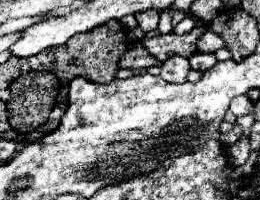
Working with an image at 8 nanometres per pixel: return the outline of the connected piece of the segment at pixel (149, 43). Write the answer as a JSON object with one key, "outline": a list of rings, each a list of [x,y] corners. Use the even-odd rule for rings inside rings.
{"outline":[[[199,21],[199,25],[187,35],[175,35],[175,33],[165,33],[163,35],[159,31],[149,31],[143,37],[143,47],[159,61],[165,61],[171,55],[191,57],[197,51],[195,43],[205,29],[207,29],[207,25]]]}

